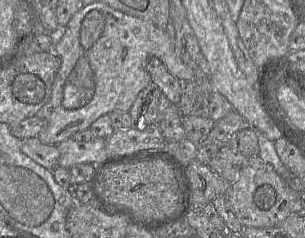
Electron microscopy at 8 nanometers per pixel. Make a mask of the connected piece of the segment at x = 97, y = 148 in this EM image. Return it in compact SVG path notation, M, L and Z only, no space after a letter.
M71 137L58 145L58 166L68 168L83 163L96 164L107 156L105 139L95 138L87 142L78 142Z

